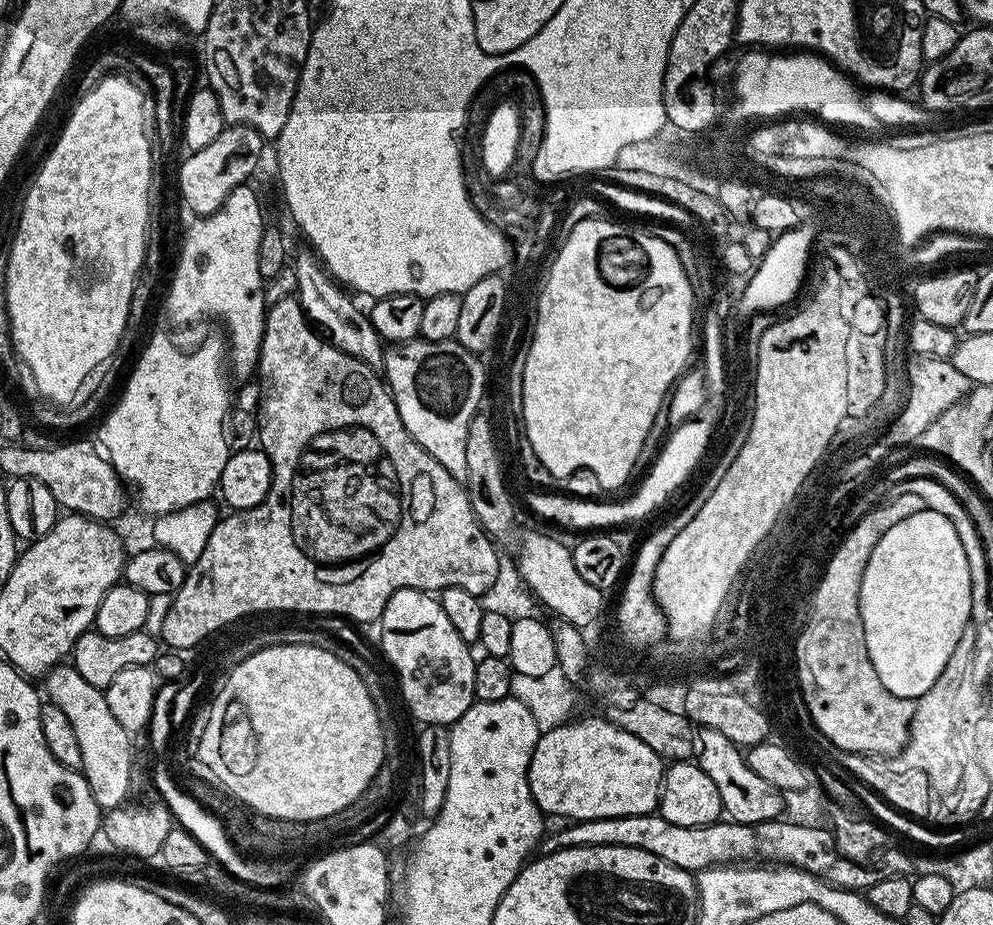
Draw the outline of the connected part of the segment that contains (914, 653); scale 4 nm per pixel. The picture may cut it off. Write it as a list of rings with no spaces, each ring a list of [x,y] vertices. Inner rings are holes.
[[[926,507],[920,513],[903,518],[882,534],[862,574],[860,613],[870,662],[874,662],[874,670],[878,670],[878,678],[882,678],[882,684],[890,694],[915,701],[927,697],[946,670],[959,639],[969,631],[972,590],[971,563],[967,561],[965,537],[945,514]]]

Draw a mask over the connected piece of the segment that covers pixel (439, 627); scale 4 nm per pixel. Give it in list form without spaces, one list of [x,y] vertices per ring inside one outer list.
[[[416,588],[398,590],[386,602],[378,621],[380,648],[400,675],[400,692],[421,725],[451,726],[476,700],[473,649],[450,626],[439,599]]]

